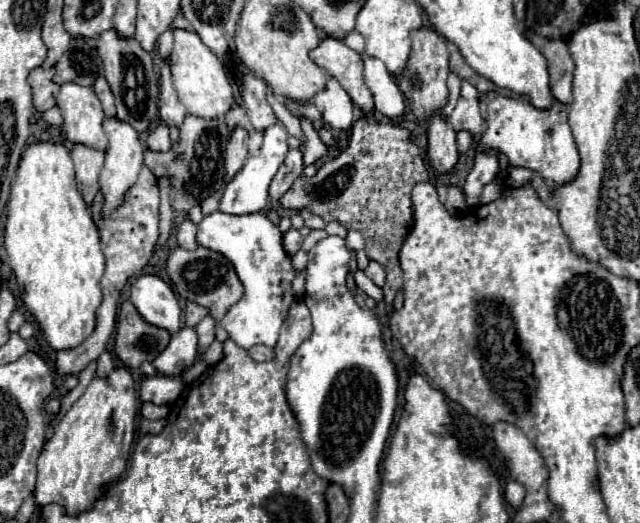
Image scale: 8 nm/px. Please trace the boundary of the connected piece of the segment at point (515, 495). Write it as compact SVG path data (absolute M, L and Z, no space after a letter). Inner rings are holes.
M509 482L507 486L505 486L505 498L507 498L507 502L511 504L511 506L519 506L521 502L523 502L523 498L525 498L525 488L519 484L519 482Z

